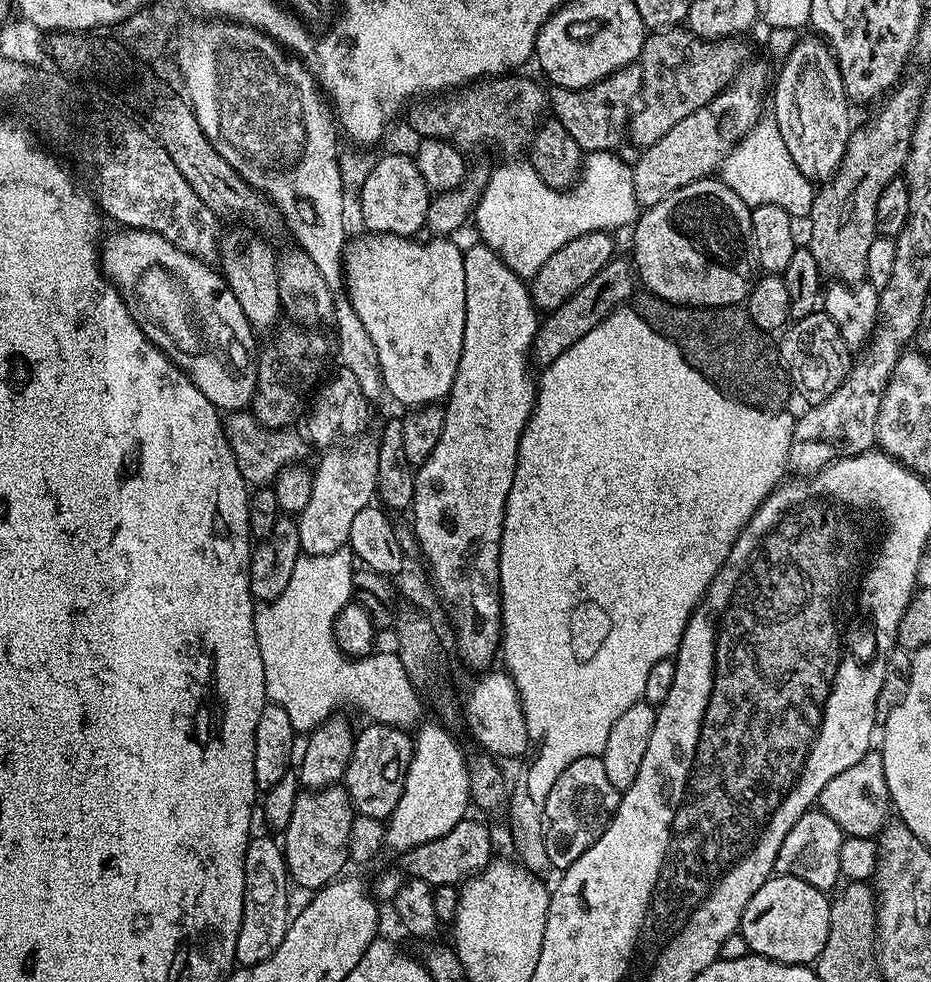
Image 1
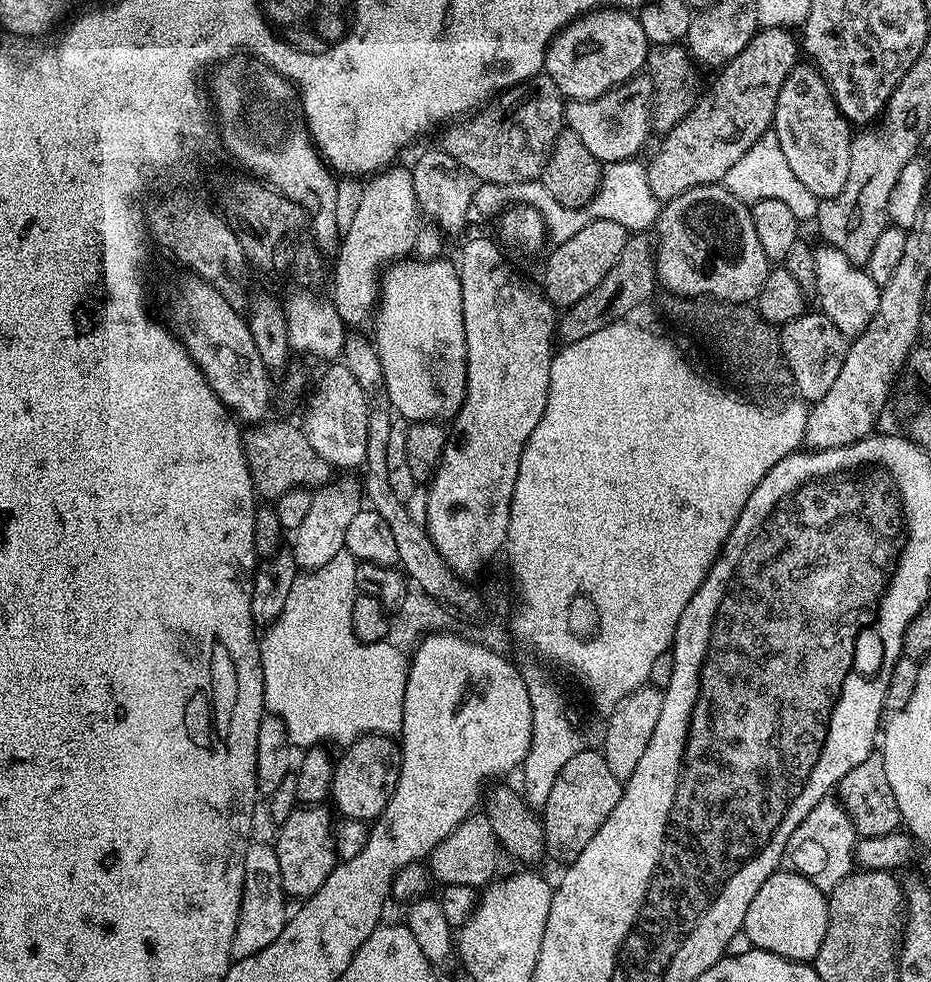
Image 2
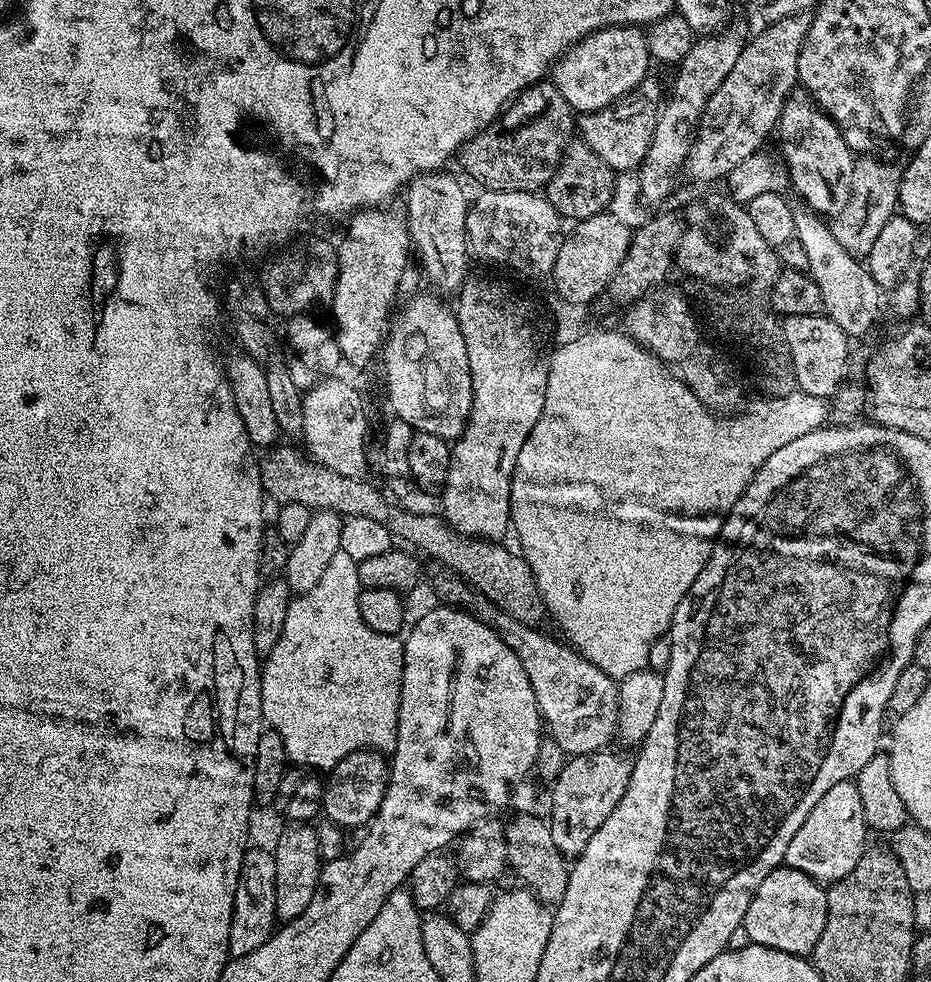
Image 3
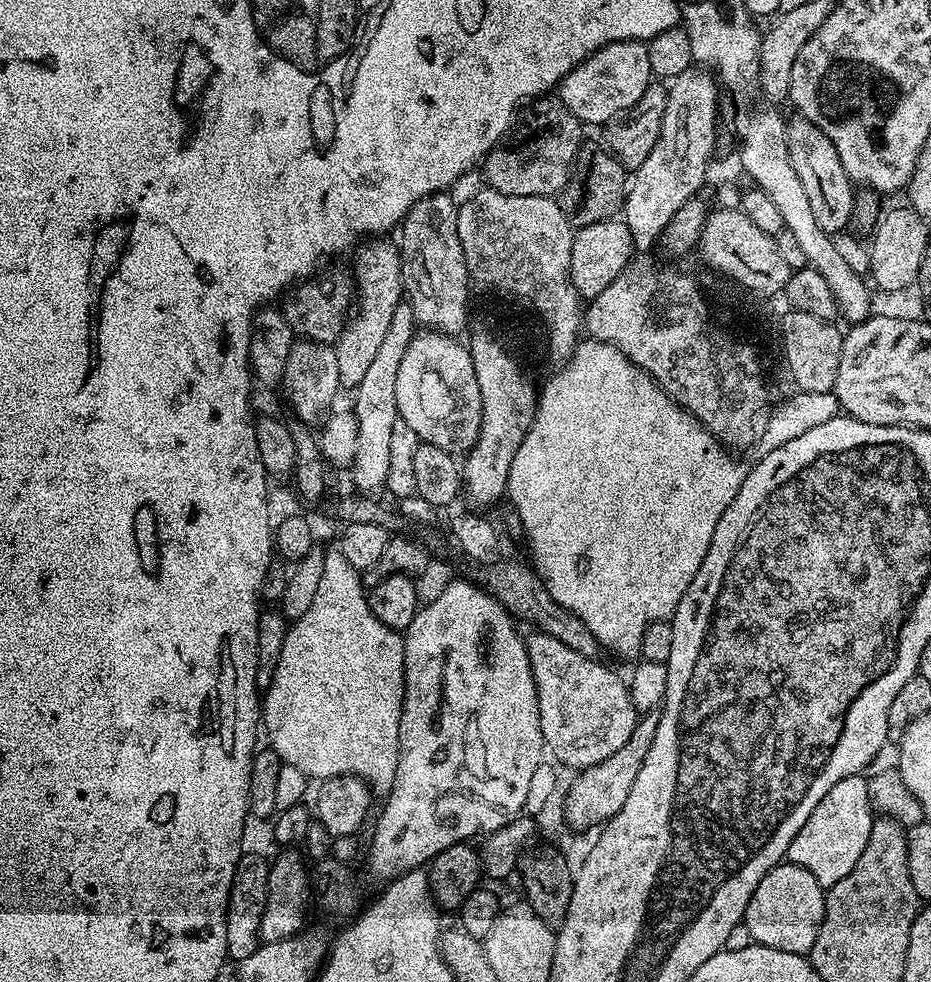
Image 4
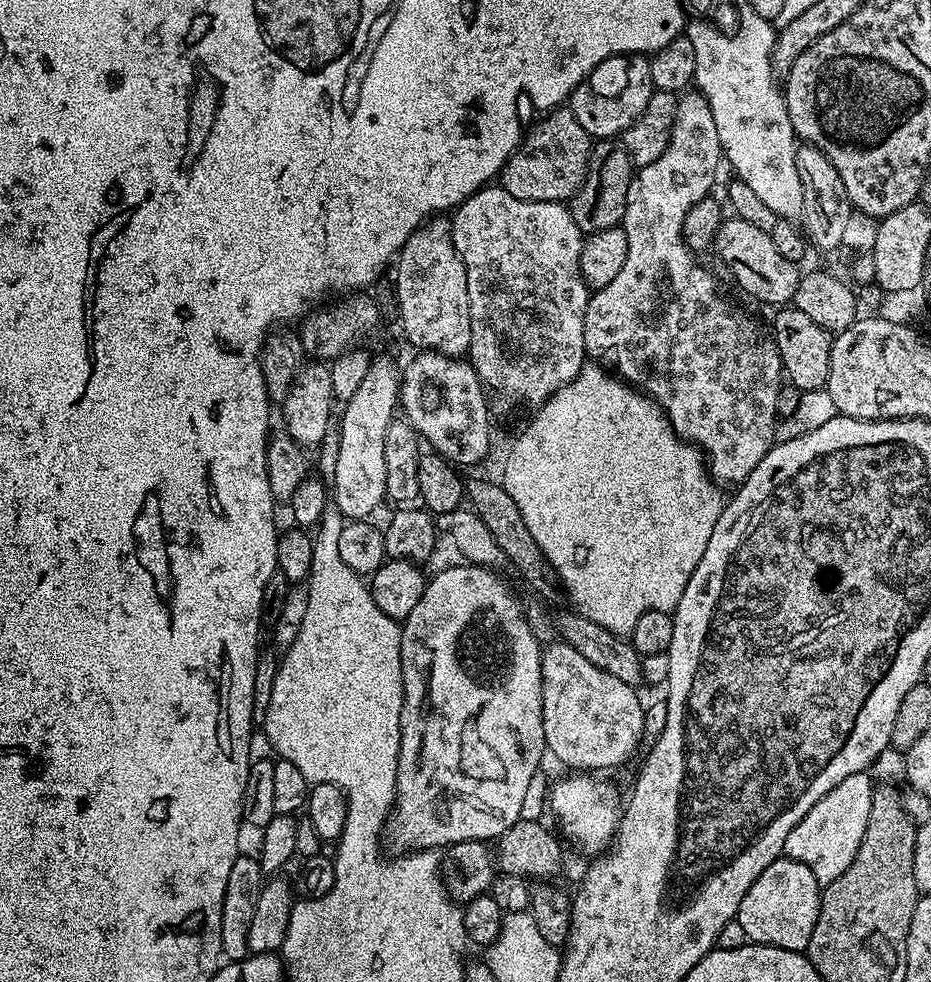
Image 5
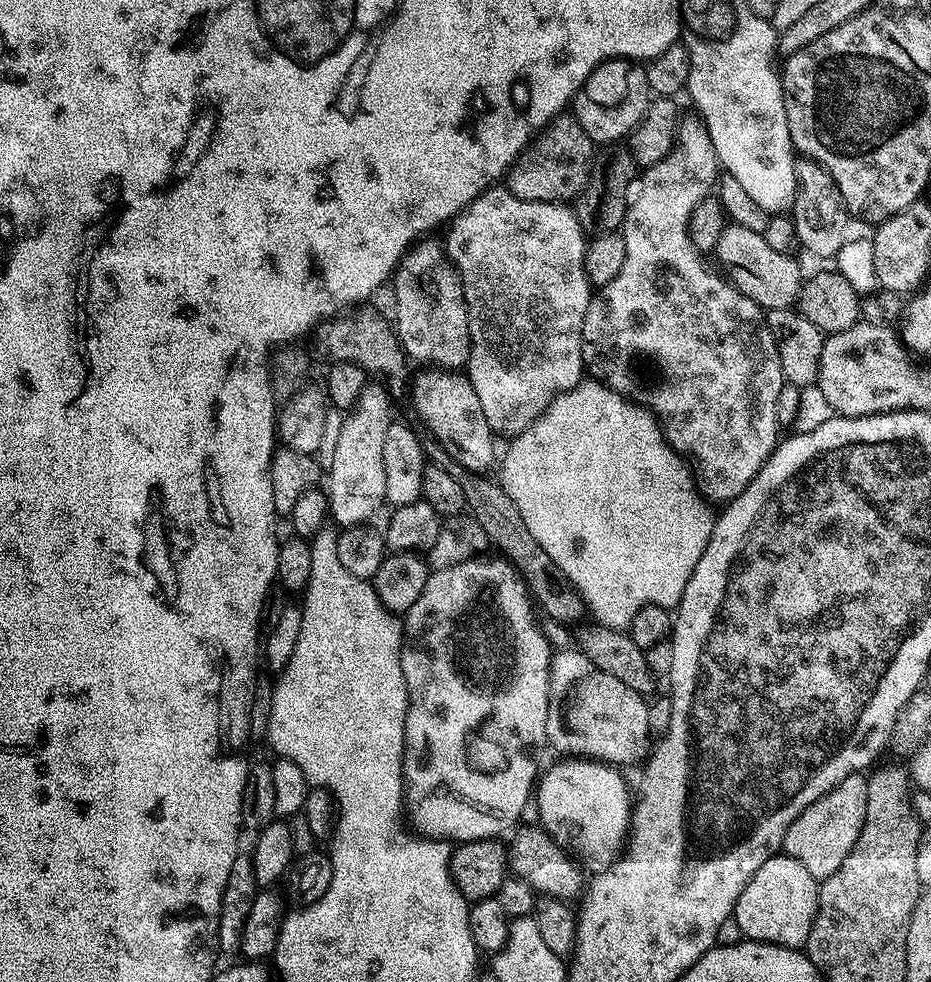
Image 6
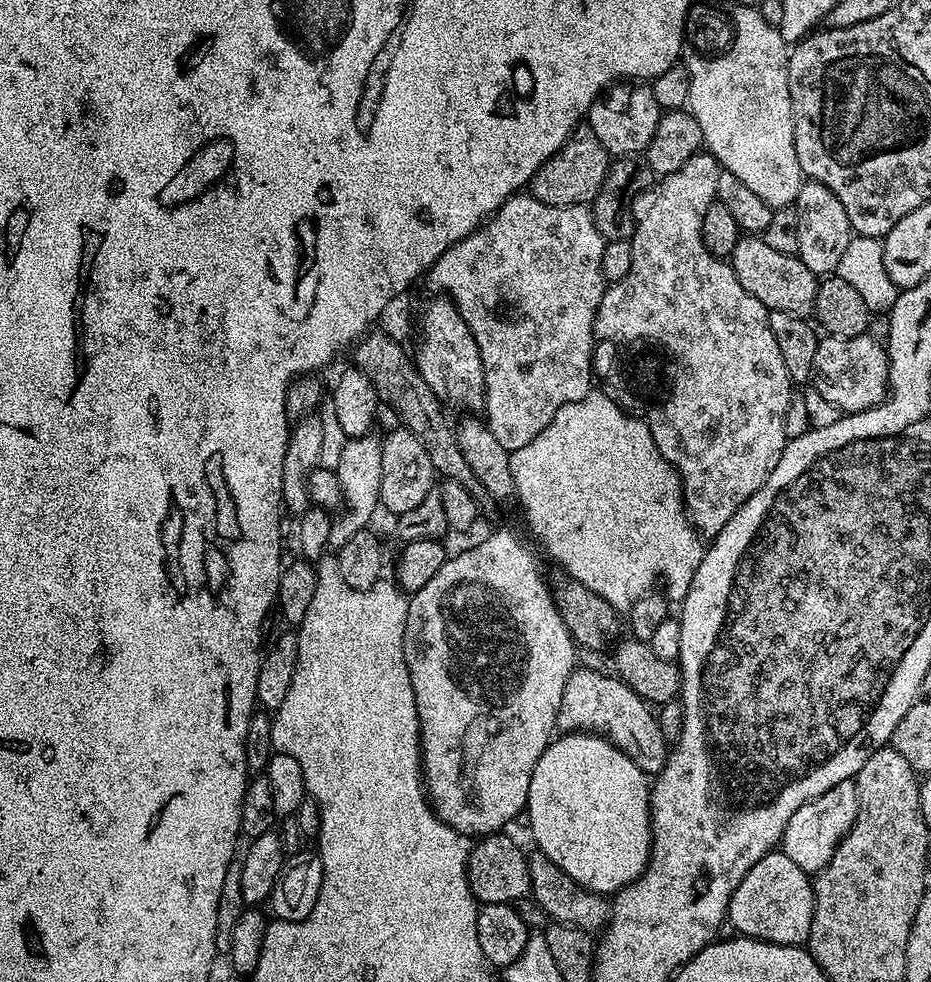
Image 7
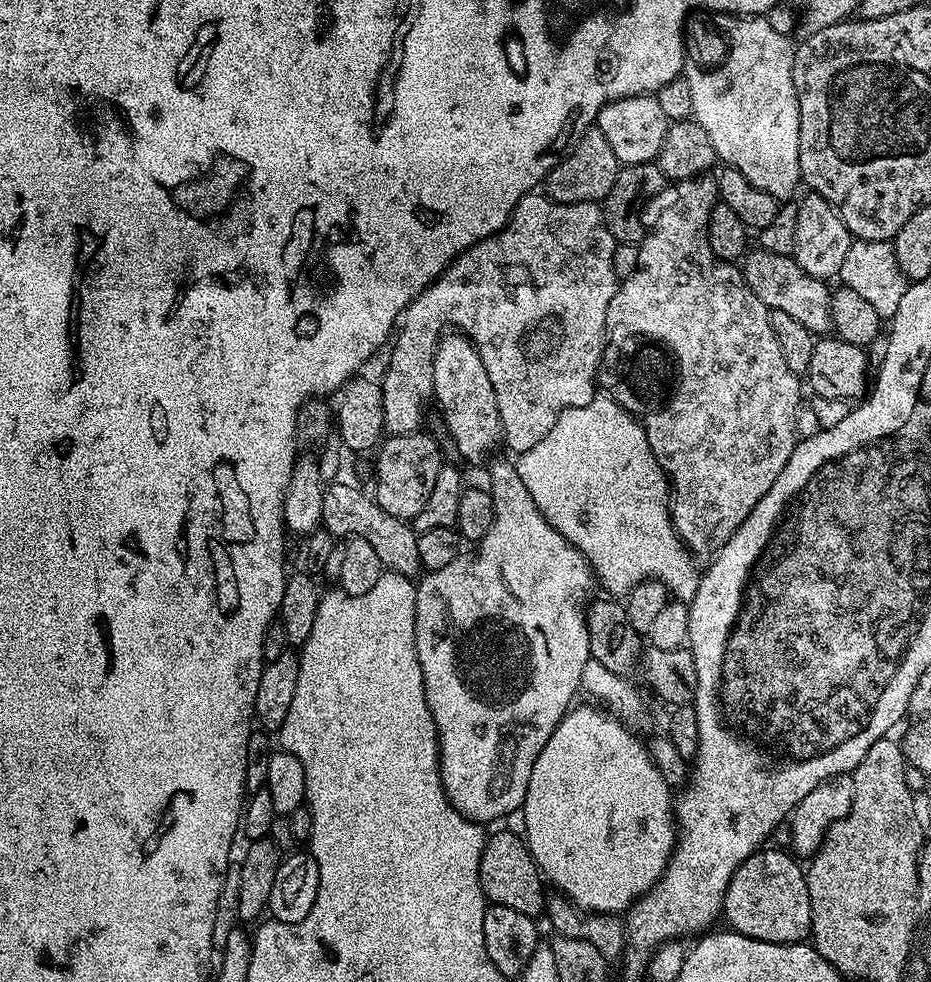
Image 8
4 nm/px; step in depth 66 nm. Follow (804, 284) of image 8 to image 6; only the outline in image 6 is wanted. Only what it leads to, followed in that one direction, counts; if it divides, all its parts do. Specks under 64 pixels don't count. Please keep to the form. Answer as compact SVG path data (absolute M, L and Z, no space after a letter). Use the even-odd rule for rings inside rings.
M729 223L714 253L724 263L723 271L736 288L750 297L755 304L767 310L790 308L799 301L800 290L804 287L805 273L800 273L800 264L795 255L778 254L768 243L764 233L746 230L746 226Z

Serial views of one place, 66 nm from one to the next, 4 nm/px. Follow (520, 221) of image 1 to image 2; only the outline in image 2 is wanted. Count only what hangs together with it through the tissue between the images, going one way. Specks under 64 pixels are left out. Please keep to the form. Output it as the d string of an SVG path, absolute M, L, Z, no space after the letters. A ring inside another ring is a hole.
M633 158L607 165L600 174L600 189L596 191L587 208L567 208L554 202L554 198L550 198L550 194L544 189L543 183L536 180L526 181L524 184L515 184L509 188L489 184L486 188L488 193L484 196L484 204L488 208L501 207L500 209L503 209L505 207L503 204L507 202L509 196L510 199L514 200L512 202L519 202L521 205L536 208L542 214L545 229L550 233L551 239L553 236L553 241L556 242L573 237L591 220L612 219L625 226L632 226L632 224L652 226L655 225L660 216L662 204L661 201L654 198L654 194L650 190L647 167L643 163L639 164L638 160Z

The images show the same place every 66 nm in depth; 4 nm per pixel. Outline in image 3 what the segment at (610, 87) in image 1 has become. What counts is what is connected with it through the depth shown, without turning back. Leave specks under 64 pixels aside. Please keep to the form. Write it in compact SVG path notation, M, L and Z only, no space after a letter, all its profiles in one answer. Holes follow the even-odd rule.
M645 78L620 100L616 100L609 108L597 112L586 112L578 120L578 136L584 143L610 166L617 174L632 174L639 169L641 162L652 145L656 119L660 117L662 92L660 84L653 78Z

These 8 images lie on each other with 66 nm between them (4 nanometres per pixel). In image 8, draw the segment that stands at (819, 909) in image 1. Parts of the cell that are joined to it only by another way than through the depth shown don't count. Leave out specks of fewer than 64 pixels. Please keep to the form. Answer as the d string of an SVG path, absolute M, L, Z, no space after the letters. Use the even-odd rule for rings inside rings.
M765 847L755 852L738 870L734 870L734 878L730 878L730 886L724 895L722 909L723 919L728 919L733 929L743 936L749 936L762 942L771 944L798 944L809 939L812 930L812 911L810 910L810 890L808 877L803 867L799 868L787 851L775 852L774 849Z

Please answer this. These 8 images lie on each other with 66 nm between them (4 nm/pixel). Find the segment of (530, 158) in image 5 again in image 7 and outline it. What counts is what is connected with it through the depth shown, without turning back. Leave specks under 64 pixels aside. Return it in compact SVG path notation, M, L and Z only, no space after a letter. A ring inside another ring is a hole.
M587 123L577 125L563 147L551 157L547 157L531 175L528 186L530 194L547 205L587 205L596 199L605 174L608 172L610 154L598 140Z

